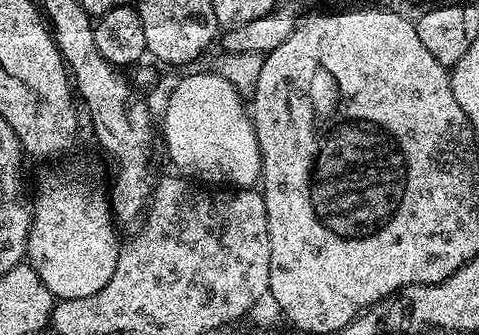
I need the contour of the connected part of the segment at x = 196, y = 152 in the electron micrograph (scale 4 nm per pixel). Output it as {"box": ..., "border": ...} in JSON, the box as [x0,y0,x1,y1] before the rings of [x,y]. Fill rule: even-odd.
{"box":[160,72,262,187],"border":[[[219,72],[194,73],[182,78],[170,95],[166,118],[160,121],[160,133],[166,136],[166,149],[178,168],[175,170],[181,171],[187,178],[214,187],[223,183],[230,187],[253,186],[262,175],[262,152],[258,146],[258,136],[254,133],[253,118],[244,104],[245,100],[237,89]]]}

